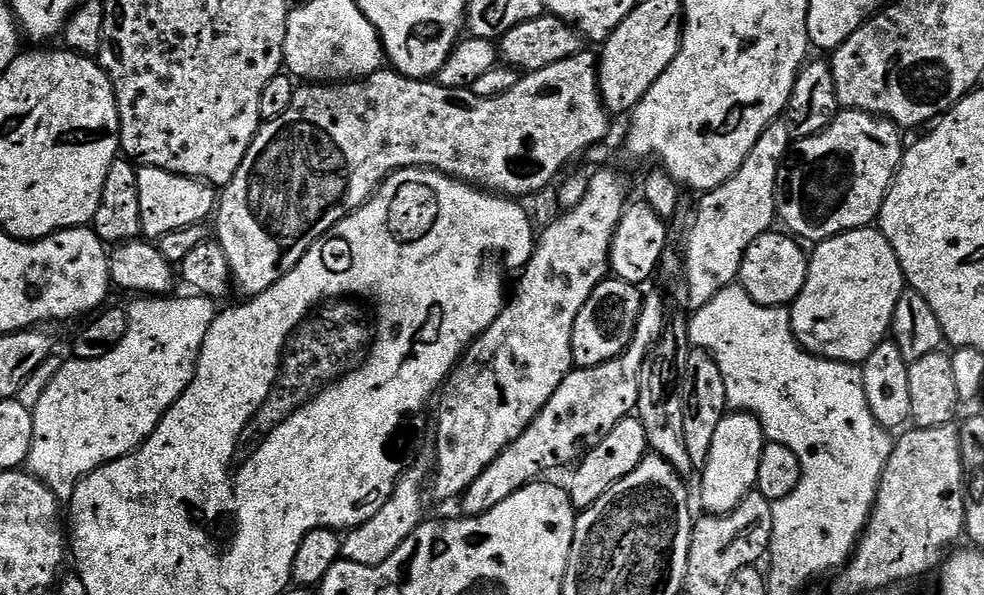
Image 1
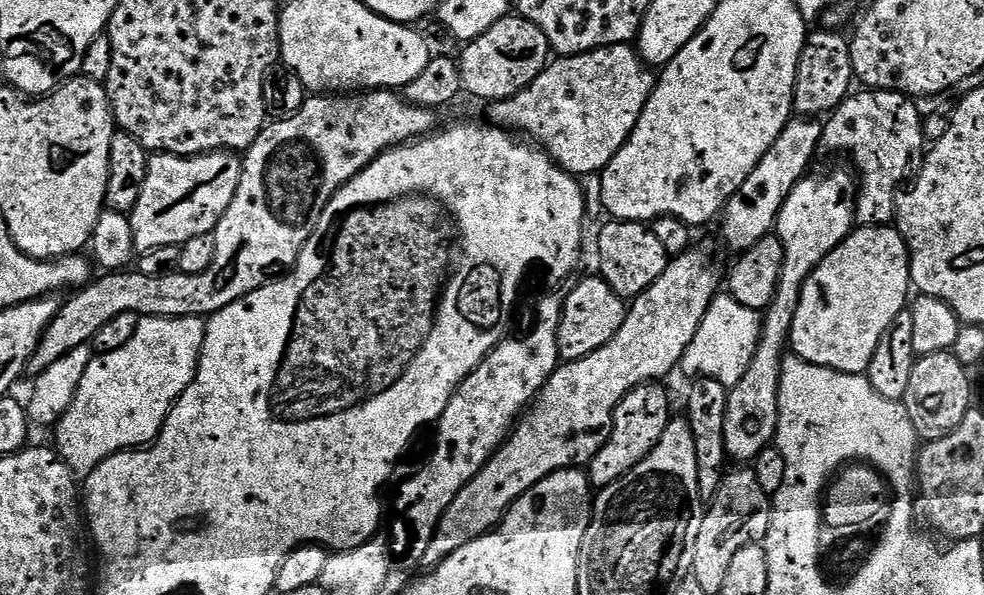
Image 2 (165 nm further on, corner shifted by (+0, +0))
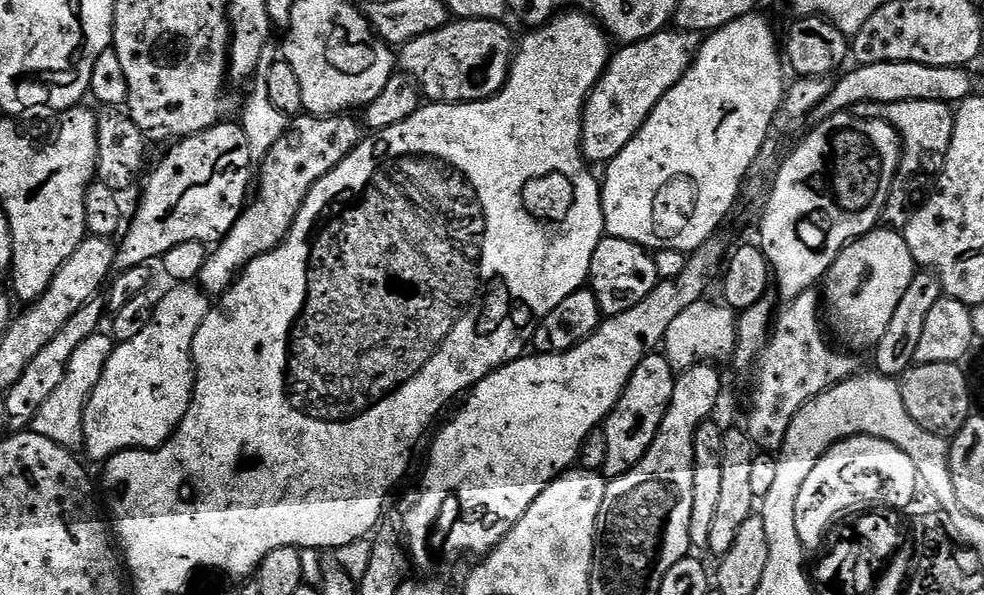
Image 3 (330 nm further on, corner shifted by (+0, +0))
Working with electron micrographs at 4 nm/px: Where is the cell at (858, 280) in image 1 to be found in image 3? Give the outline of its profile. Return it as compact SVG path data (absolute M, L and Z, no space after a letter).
M877 227L847 244L822 281L822 312L826 317L827 327L831 335L833 332L842 343L849 344L852 348L875 349L890 326L890 318L894 318L894 310L898 310L898 302L902 302L902 294L906 294L912 277L918 271L918 265L913 260L912 251L906 246L903 235L884 227Z

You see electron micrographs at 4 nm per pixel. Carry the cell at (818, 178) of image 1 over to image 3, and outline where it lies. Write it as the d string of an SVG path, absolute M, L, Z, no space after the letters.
M890 102L860 104L854 112L863 120L885 120L893 130L899 132L902 145L899 175L908 184L916 183L918 191L927 193L939 177L950 150L956 121L953 109L943 102Z

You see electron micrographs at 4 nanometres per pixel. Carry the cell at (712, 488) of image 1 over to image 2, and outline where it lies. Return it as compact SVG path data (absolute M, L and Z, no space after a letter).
M840 170L828 172L825 176L809 175L799 180L794 190L786 198L782 210L776 219L775 235L780 237L784 247L784 261L782 262L782 274L778 278L778 286L770 306L762 313L762 325L760 341L754 350L754 358L742 374L739 382L731 388L728 394L726 406L726 426L724 427L724 451L727 459L740 460L736 462L755 461L756 455L762 449L769 447L775 441L776 427L778 426L778 394L780 393L780 366L784 362L786 349L792 338L792 323L794 314L798 310L798 302L802 294L802 286L810 278L813 269L826 258L826 254L833 252L854 228L856 180Z

